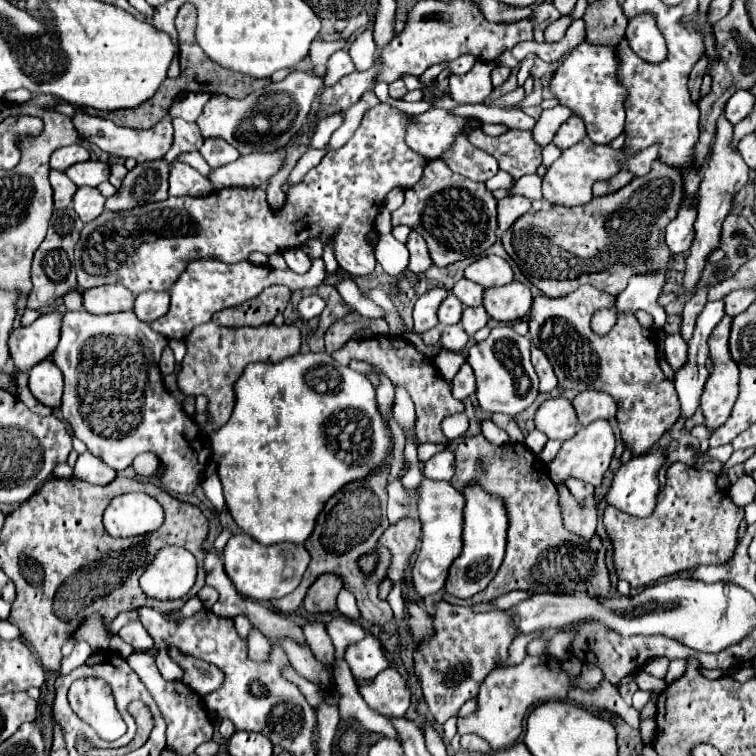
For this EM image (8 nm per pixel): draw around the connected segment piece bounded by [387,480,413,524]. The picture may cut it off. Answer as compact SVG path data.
M393 480L389 484L389 506L387 506L387 516L389 522L395 524L397 520L401 520L403 516L407 516L407 512L411 512L413 508L407 508L407 498L405 498L405 490L401 488L399 480Z

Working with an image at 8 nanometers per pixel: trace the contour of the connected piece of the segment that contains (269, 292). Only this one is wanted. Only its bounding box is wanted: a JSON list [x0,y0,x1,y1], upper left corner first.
[213,286,291,328]

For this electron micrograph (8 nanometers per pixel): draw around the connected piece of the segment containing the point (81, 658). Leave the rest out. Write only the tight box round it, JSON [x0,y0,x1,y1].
[61,642,93,675]

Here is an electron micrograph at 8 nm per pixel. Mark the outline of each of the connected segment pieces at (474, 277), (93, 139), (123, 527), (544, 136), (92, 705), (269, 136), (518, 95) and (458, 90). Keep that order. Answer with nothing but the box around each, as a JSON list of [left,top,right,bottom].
[[465,256,513,288],[73,112,173,162],[103,494,163,538],[533,104,573,146],[69,678,125,740],[197,72,323,154],[493,86,525,106],[449,60,495,104]]

